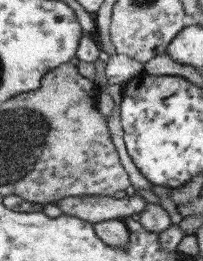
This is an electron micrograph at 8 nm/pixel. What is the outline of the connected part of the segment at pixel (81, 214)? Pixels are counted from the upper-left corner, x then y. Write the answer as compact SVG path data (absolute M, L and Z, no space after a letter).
M138 194L116 199L112 196L72 196L54 201L62 214L83 219L91 224L106 220L123 220L132 213L144 211L144 199Z

